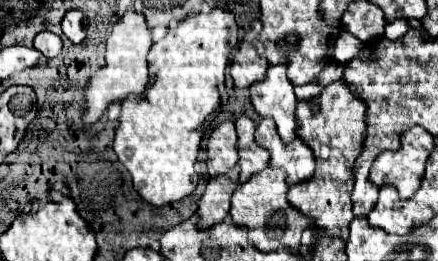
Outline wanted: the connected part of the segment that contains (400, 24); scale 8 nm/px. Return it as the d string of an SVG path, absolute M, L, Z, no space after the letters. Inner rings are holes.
M398 18L398 22L388 22L386 24L386 38L388 40L398 40L402 38L408 30L412 30L412 26L408 24L406 18Z

